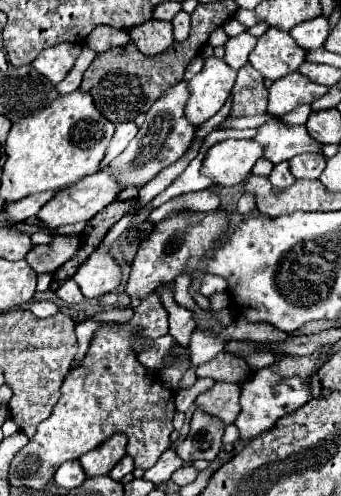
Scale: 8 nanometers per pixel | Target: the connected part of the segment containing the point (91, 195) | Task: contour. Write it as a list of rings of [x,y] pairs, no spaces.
[[[106,168],[98,170],[98,174],[90,174],[90,176],[82,178],[82,182],[76,182],[74,186],[60,190],[46,206],[42,206],[42,210],[38,212],[38,218],[50,230],[56,230],[56,228],[66,226],[66,224],[88,222],[90,218],[94,218],[94,214],[98,214],[110,202],[114,202],[116,196],[120,194],[120,190],[122,190],[122,186],[118,184],[118,178],[114,178]]]

